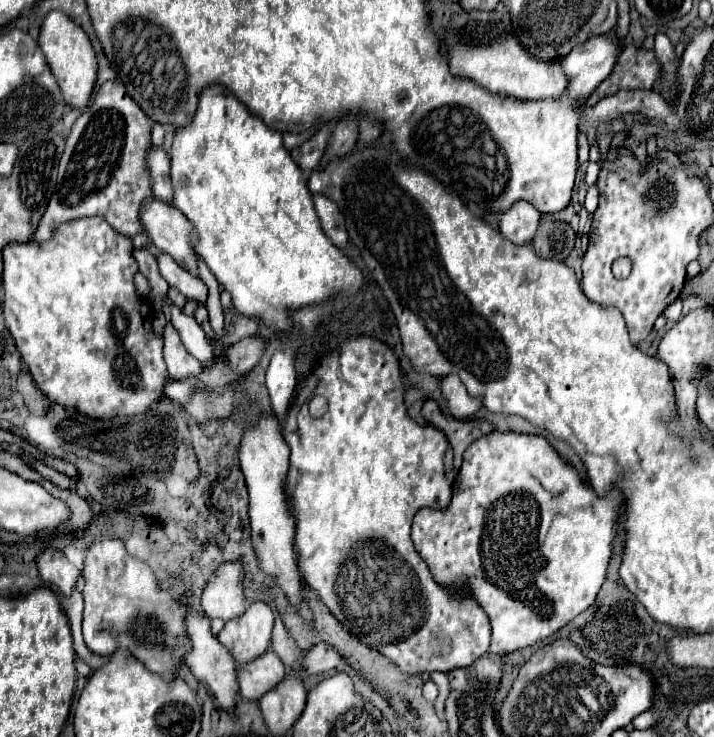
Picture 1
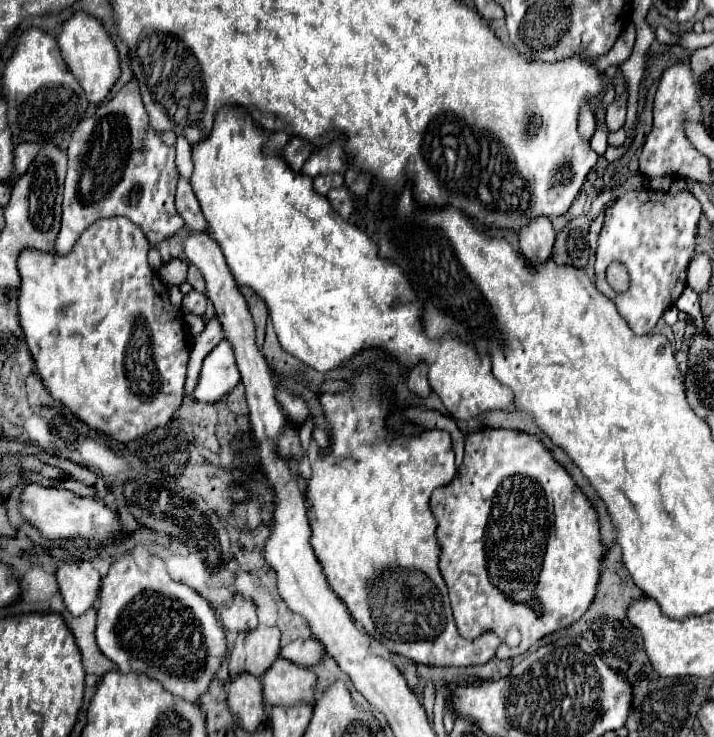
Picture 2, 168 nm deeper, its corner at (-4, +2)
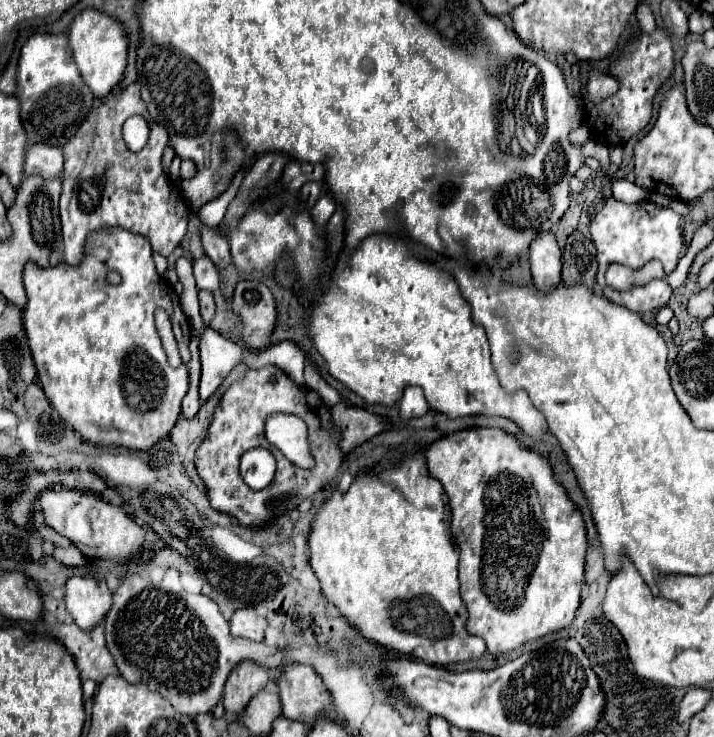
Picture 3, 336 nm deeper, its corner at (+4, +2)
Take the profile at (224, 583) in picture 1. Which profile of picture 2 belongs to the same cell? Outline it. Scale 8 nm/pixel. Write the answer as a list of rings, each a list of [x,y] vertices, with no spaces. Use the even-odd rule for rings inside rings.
[[[236,596],[234,604],[230,608],[224,608],[220,614],[220,620],[224,628],[232,634],[240,632],[250,632],[258,626],[258,616],[256,616],[256,604],[244,596]]]

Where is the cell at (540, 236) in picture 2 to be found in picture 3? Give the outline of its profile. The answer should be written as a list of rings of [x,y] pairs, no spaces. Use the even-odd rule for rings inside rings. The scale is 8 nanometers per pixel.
[[[552,232],[538,234],[528,248],[530,270],[534,278],[534,286],[540,292],[548,292],[556,284],[560,284],[560,266],[562,266],[562,250]]]

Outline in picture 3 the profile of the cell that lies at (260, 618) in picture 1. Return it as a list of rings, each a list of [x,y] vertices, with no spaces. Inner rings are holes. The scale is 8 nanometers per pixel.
[[[242,660],[240,664],[236,664],[224,684],[226,712],[238,714],[246,706],[246,700],[250,700],[254,692],[260,692],[268,684],[268,680],[270,680],[270,670],[266,670],[264,666],[252,660]]]

